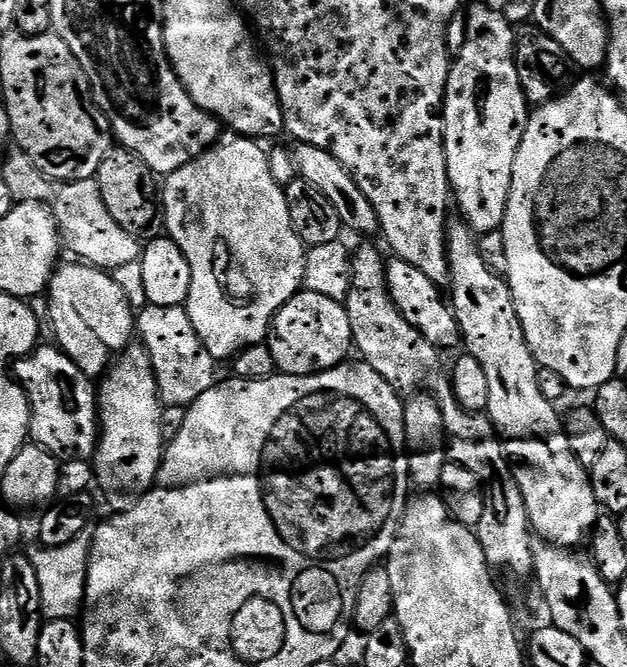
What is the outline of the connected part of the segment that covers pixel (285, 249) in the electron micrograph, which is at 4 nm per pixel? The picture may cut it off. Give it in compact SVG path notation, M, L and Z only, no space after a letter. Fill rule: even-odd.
M231 130L225 131L212 147L204 151L198 158L186 162L178 170L174 170L162 180L162 203L164 205L164 226L167 235L186 254L186 262L190 262L192 277L190 278L190 294L188 295L187 309L194 330L209 354L216 362L231 361L245 352L250 346L265 343L269 328L276 312L287 300L301 291L304 283L304 262L306 245L298 238L294 226L290 222L290 210L286 202L284 188L277 182L272 173L270 156L267 151L259 148L257 141L251 136L242 136Z

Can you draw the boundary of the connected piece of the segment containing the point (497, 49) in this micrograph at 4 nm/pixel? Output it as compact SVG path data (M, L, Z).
M469 3L466 8L466 42L460 52L455 53L448 69L448 85L444 91L444 149L446 150L446 166L448 167L448 183L454 202L460 206L463 223L467 224L473 232L483 234L503 229L506 206L510 198L510 186L514 174L514 158L518 154L518 146L522 142L522 134L528 125L530 105L524 97L522 86L518 82L518 70L516 69L516 32L513 24L504 17L499 7L488 4Z

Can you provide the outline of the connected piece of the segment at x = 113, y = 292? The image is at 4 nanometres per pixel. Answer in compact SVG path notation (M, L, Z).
M72 262L76 264L61 263L52 274L48 283L46 297L48 296L48 321L56 335L55 343L71 358L74 366L82 370L89 378L100 378L107 373L111 363L129 347L134 340L134 310L124 293L124 288L115 280L115 275L109 274L105 269L94 268L91 264Z

